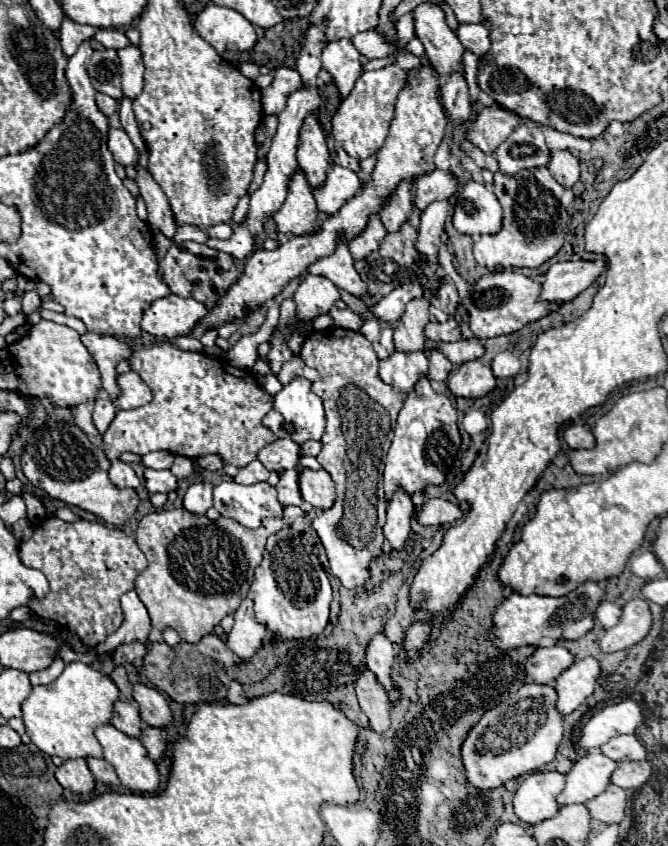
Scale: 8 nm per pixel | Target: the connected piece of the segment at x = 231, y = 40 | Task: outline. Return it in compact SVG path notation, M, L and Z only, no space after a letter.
M210 3L198 17L196 29L206 39L218 55L232 63L240 59L240 53L248 51L256 43L256 31L252 23L230 7L220 7Z

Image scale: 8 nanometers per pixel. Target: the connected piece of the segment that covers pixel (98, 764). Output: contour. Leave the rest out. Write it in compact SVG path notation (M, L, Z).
M86 759L86 763L88 763L88 767L98 783L104 783L110 787L120 785L120 779L118 779L114 767L110 767L110 763L106 763L106 759Z

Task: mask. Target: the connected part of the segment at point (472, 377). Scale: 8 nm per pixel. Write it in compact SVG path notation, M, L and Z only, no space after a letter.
M478 359L462 363L460 369L448 377L448 389L454 397L478 399L488 395L494 387L496 377L492 375L492 369L482 365Z

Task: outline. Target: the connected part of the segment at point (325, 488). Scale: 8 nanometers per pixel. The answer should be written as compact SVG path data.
M300 469L300 491L304 501L316 509L330 509L334 505L334 481L324 469Z

